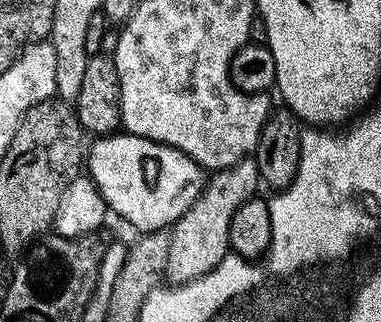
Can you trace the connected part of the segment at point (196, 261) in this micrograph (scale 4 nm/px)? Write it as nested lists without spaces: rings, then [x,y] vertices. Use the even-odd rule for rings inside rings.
[[[248,155],[224,169],[216,169],[206,178],[201,195],[170,226],[169,255],[166,280],[171,283],[192,281],[217,267],[229,255],[229,223],[233,211],[241,207],[250,197],[256,196],[261,189],[259,168],[254,156]]]

